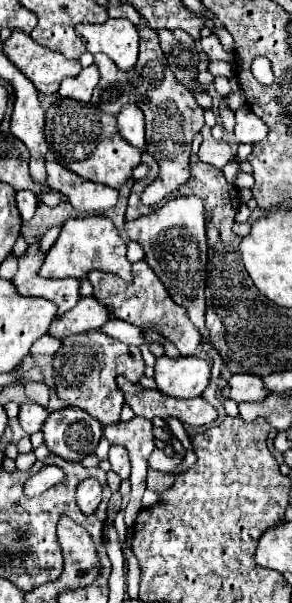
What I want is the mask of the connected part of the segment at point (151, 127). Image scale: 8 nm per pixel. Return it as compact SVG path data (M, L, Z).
M145 22L137 24L139 28L139 60L135 64L135 98L137 106L145 114L145 134L147 134L147 152L153 154L161 166L159 178L145 188L141 194L141 202L145 206L153 206L163 200L177 186L187 182L189 176L189 156L191 156L191 140L205 126L205 110L197 104L195 96L177 82L173 72L167 66L163 50L157 40L157 32L149 28Z

